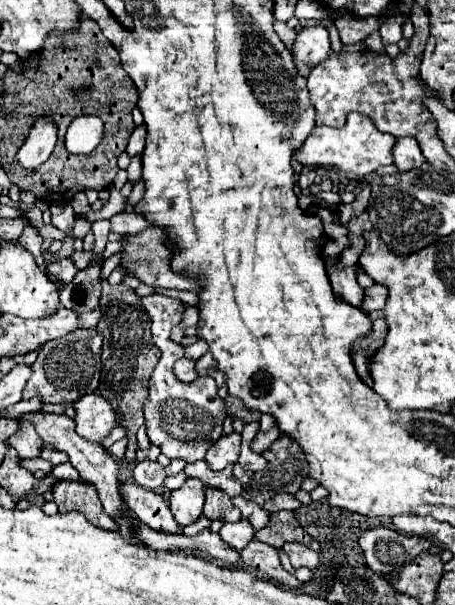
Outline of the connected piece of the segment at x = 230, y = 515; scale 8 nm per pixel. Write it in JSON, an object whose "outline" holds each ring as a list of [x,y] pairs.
{"outline":[[[207,486],[205,490],[205,508],[203,514],[209,520],[223,520],[223,522],[237,522],[241,518],[241,512],[237,506],[233,506],[231,498],[227,494],[221,494],[221,490],[213,490]]]}

